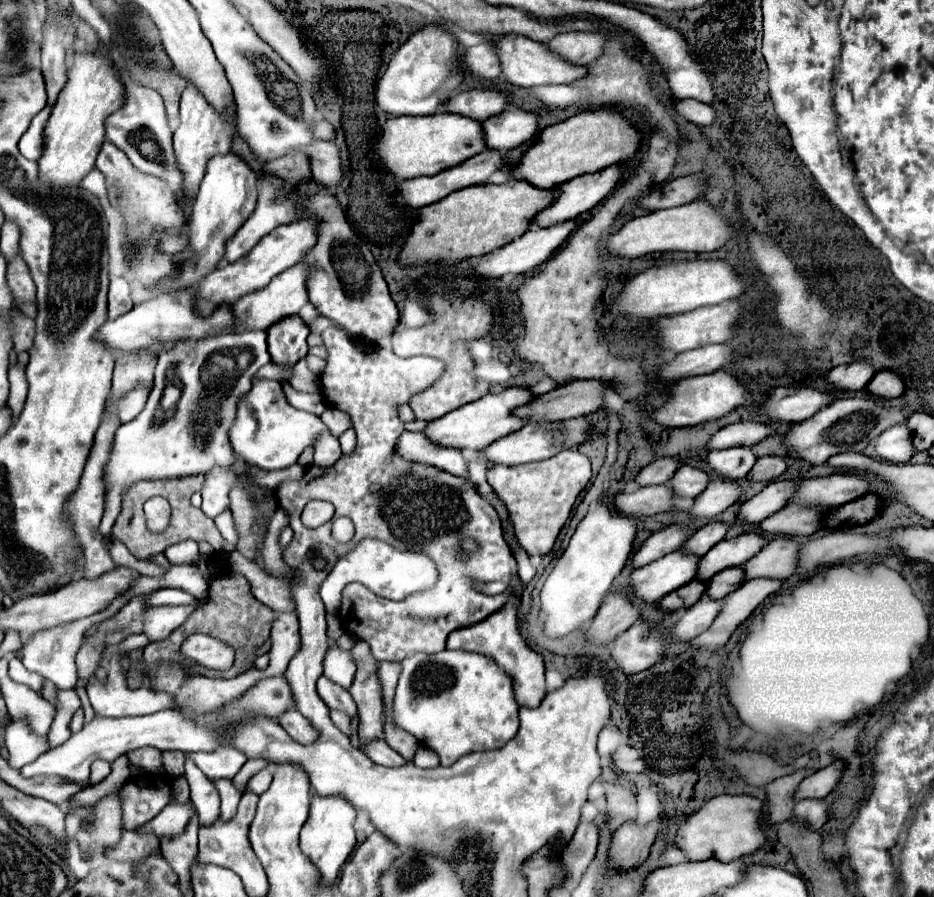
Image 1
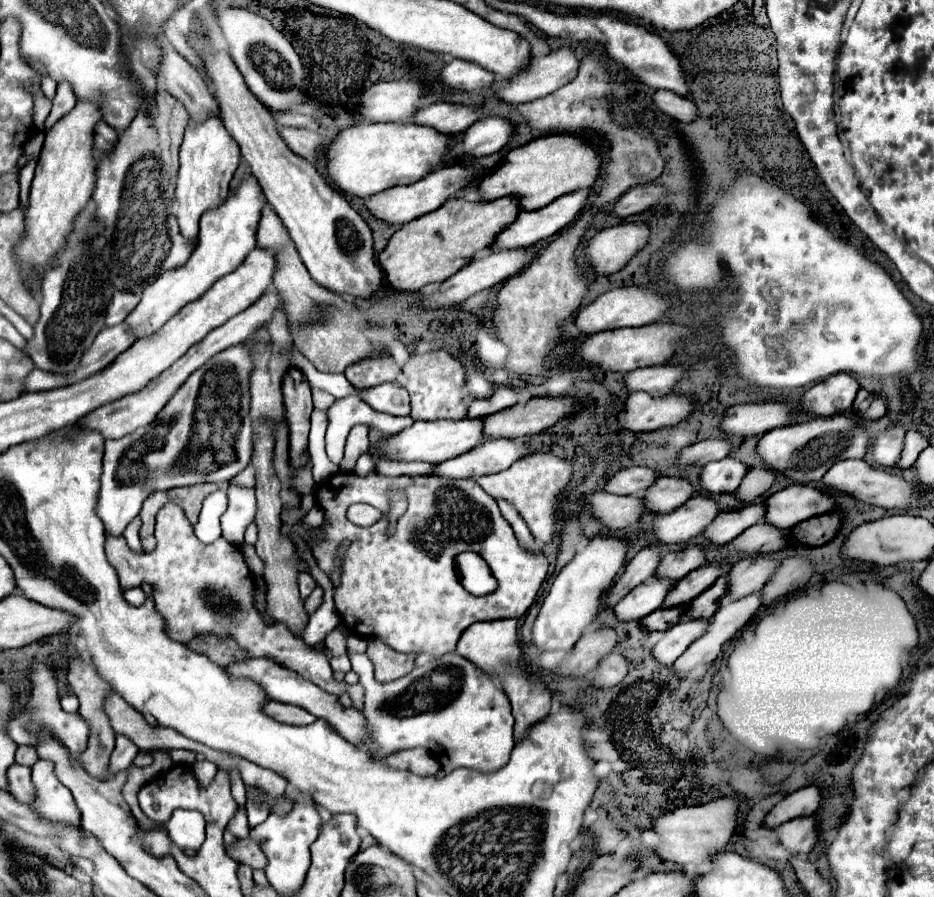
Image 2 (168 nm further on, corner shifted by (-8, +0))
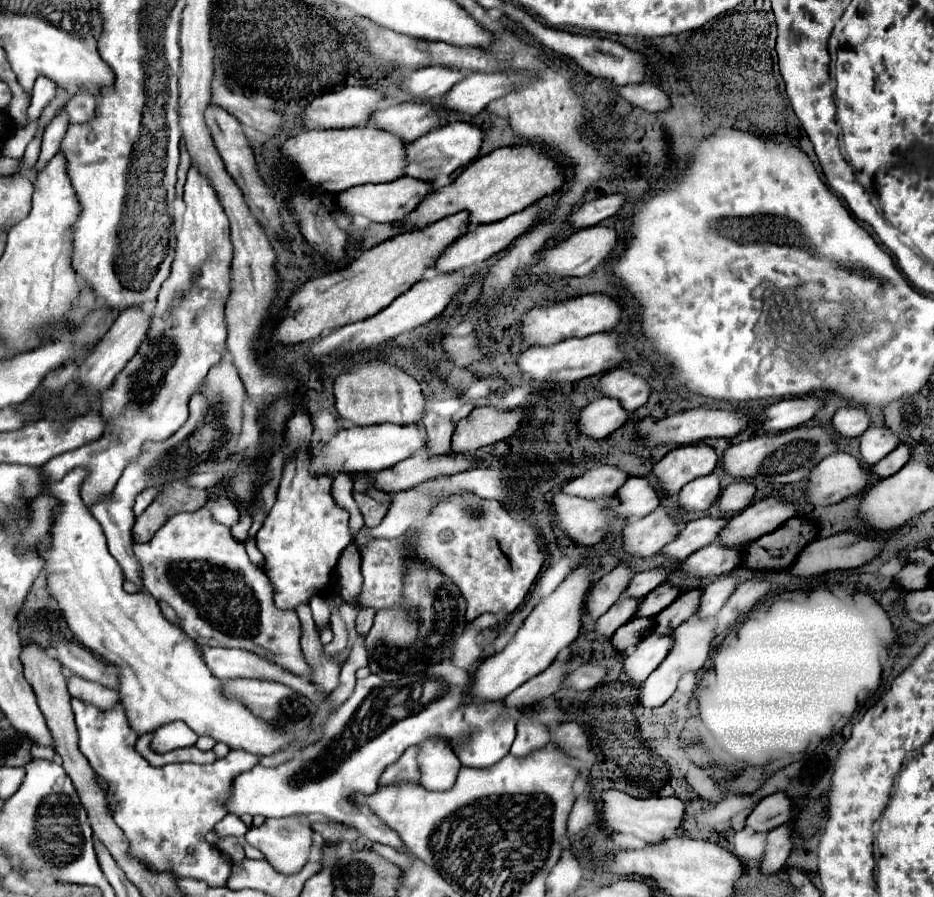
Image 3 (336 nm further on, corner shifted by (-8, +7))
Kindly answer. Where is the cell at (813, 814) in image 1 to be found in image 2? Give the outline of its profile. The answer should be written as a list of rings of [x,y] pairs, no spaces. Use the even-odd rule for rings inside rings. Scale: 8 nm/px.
[[[812,816],[794,818],[782,826],[778,826],[778,838],[780,844],[794,856],[806,856],[814,842],[816,842],[816,820]]]

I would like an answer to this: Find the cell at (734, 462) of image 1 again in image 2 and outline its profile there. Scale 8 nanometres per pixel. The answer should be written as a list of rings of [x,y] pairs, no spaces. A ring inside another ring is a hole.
[[[734,458],[710,462],[700,472],[700,484],[710,496],[724,494],[724,492],[736,492],[746,470],[748,468],[740,460],[734,460]]]

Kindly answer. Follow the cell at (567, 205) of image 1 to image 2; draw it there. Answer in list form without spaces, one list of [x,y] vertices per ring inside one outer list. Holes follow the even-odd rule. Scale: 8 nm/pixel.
[[[576,190],[576,192],[570,192],[570,194],[564,194],[560,198],[556,198],[554,202],[550,202],[548,206],[540,208],[540,210],[532,210],[532,212],[520,212],[516,216],[516,220],[512,224],[508,224],[494,240],[494,244],[490,246],[490,250],[496,250],[496,248],[504,248],[504,250],[514,250],[514,248],[526,248],[526,246],[532,246],[540,240],[546,240],[550,236],[554,236],[556,232],[560,232],[564,226],[568,226],[576,216],[578,212],[582,210],[582,206],[586,204],[590,196],[590,190]]]

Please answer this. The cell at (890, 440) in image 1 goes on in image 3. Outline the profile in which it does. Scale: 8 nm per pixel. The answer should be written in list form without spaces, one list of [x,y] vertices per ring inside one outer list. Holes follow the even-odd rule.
[[[870,427],[860,437],[860,455],[868,465],[876,465],[898,445],[898,437],[888,427]]]

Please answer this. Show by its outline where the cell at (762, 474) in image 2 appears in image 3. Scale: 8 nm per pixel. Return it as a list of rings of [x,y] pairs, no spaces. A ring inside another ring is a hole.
[[[742,479],[742,481],[736,481],[732,485],[728,485],[722,495],[720,495],[720,509],[726,513],[726,515],[738,515],[740,511],[746,509],[748,503],[752,503],[752,497],[756,493],[756,487],[752,481],[748,479]]]

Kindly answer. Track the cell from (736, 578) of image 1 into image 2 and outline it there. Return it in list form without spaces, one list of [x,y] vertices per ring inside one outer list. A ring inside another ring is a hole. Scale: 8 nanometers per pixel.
[[[720,576],[710,588],[706,588],[700,596],[696,596],[690,604],[688,604],[688,612],[684,612],[684,616],[688,618],[712,618],[714,612],[720,606],[720,598],[726,592],[726,576]]]

